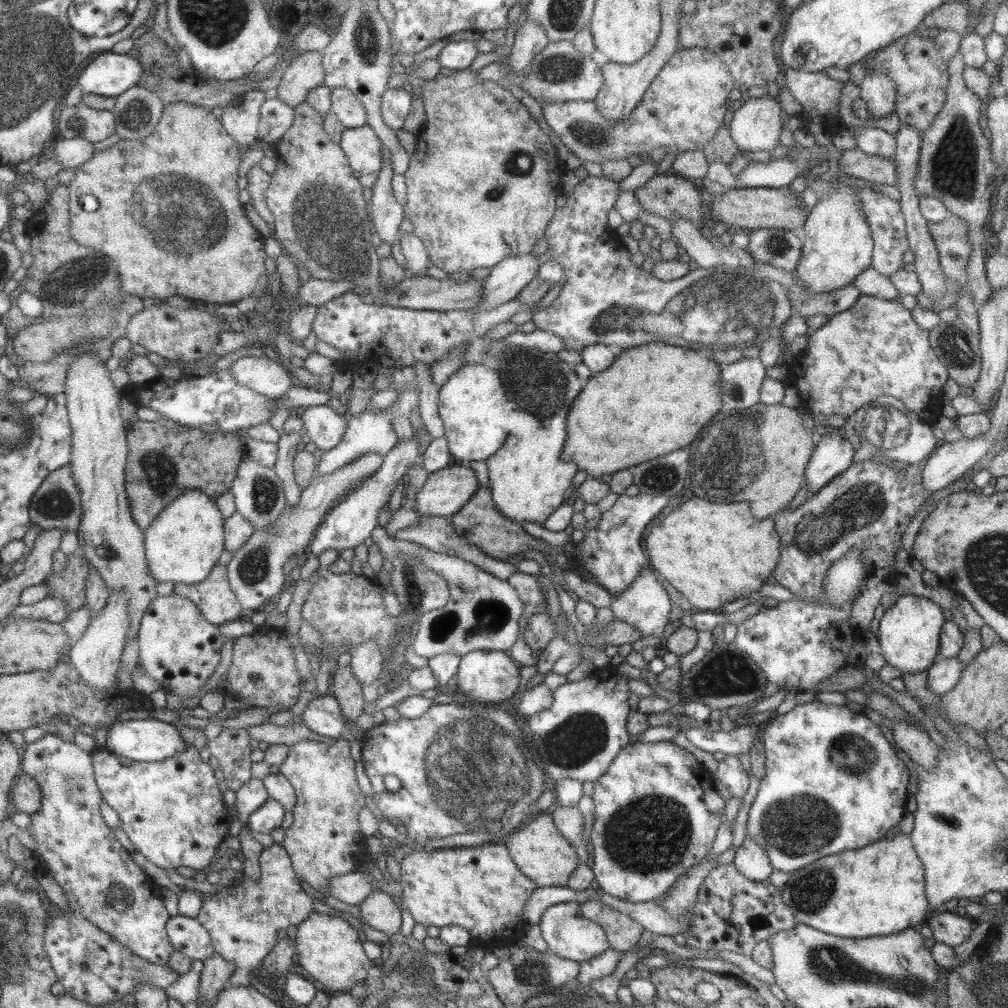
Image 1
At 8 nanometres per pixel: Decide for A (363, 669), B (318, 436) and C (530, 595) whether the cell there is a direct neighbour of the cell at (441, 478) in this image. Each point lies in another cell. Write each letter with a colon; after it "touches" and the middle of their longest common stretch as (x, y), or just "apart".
A: apart
B: apart
C: apart

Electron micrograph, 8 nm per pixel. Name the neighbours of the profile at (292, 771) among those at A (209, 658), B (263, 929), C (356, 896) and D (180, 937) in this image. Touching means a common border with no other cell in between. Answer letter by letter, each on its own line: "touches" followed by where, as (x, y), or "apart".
A: apart
B: touches (289, 860)
C: touches (336, 876)
D: apart

